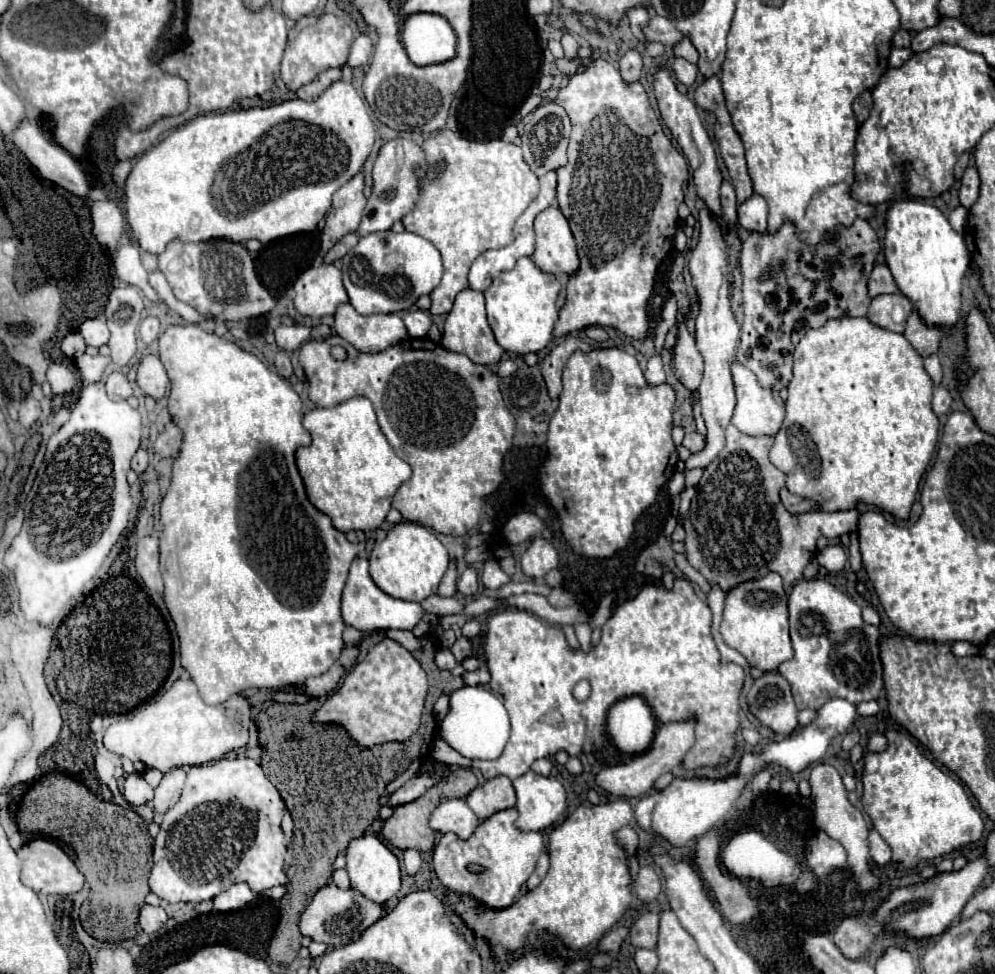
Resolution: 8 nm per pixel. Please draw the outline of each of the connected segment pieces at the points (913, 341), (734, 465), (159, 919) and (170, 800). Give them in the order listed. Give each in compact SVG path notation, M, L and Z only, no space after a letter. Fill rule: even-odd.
M913 310L911 316L909 316L909 320L907 320L907 328L905 328L903 336L919 352L921 358L927 358L931 354L937 354L939 340L943 336L943 332L939 328L925 326L923 320L919 318L919 314Z
M727 426L725 436L725 448L705 468L697 484L697 520L691 520L693 530L685 530L687 560L711 584L721 586L725 592L739 582L759 578L767 572L777 572L789 592L803 578L807 562L815 556L817 538L839 538L855 532L859 512L807 512L791 516L779 500L785 474L769 462L773 436L747 436L735 426ZM729 460L731 470L727 468Z
M145 904L145 906L141 908L139 924L141 924L143 932L153 934L153 932L157 932L165 922L167 922L167 914L165 914L165 910L163 910L161 906L149 906L149 904Z
M175 768L171 772L167 772L161 780L161 784L155 788L155 798L153 798L153 806L157 812L167 812L181 796L183 790L183 782L185 782L185 770L183 768Z

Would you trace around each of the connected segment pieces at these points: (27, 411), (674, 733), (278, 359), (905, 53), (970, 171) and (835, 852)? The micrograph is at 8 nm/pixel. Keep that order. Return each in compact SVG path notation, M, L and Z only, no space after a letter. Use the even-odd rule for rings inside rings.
M27 396L23 402L21 402L21 408L19 408L19 422L29 428L35 424L35 420L39 418L41 414L41 406L39 402L33 398L33 396Z
M673 722L673 724L665 724L665 726L659 726L657 732L655 732L655 740L653 744L641 752L641 754L633 754L629 756L625 762L621 764L615 764L615 766L607 766L603 768L597 776L595 776L595 784L613 794L613 796L625 796L625 798L639 798L643 796L651 786L653 782L665 774L665 772L671 772L673 768L677 768L683 760L683 756L687 754L687 750L693 746L695 742L695 734L693 734L693 722Z
M279 352L275 356L275 368L277 372L283 376L283 378L289 378L293 374L293 368L291 368L291 360L289 360L289 354L287 352Z
M892 48L889 56L889 65L893 68L902 66L911 56L913 52L910 48Z
M967 168L960 179L959 200L961 206L971 208L979 196L979 174L977 168Z
M819 832L815 838L807 844L807 862L811 870L821 878L829 874L835 868L845 868L845 856L843 846L839 842L829 842L829 836L825 832Z

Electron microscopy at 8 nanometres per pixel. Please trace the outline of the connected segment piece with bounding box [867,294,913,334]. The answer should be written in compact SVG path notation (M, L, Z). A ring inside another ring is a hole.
M881 294L879 298L873 298L873 300L871 300L867 318L869 318L875 326L881 326L881 328L885 328L885 330L891 330L891 332L899 332L899 334L901 334L905 322L897 324L897 322L893 322L893 318L891 318L891 312L893 312L893 308L895 308L897 304L903 306L905 314L909 314L911 308L913 308L911 302L909 302L903 294Z

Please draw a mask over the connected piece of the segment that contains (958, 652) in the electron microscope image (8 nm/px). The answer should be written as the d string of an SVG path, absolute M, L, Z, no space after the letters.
M955 642L951 646L951 650L953 650L955 656L975 656L975 654L979 654L979 648L971 646L969 642Z

